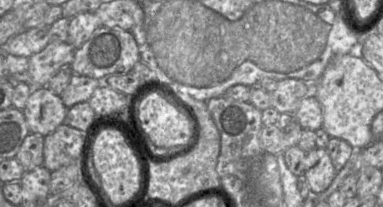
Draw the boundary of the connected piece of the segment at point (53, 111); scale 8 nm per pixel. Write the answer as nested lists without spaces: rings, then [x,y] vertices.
[[[42,87],[30,94],[23,115],[29,132],[45,137],[65,123],[67,110],[60,95]]]

